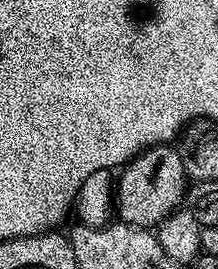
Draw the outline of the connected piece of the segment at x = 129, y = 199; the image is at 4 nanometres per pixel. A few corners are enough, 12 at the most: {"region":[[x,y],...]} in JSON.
{"region":[[150,146],[118,171],[126,226],[158,227],[184,205],[178,149]]}

